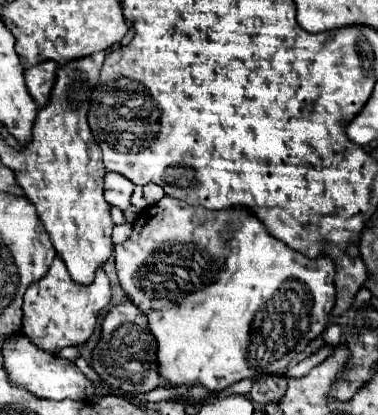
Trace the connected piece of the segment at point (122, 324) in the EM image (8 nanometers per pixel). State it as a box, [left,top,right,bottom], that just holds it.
[92,303,162,393]

